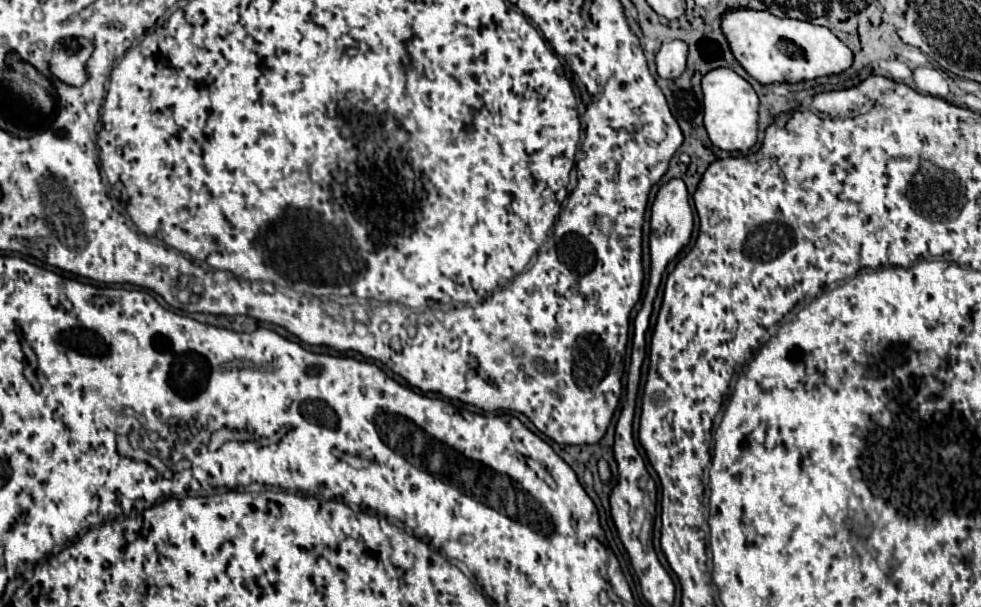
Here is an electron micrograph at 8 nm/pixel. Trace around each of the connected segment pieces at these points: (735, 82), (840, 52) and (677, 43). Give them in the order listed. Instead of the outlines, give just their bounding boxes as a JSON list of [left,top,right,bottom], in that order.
[[702,68,758,150],[720,8,852,82],[656,40,688,78]]

